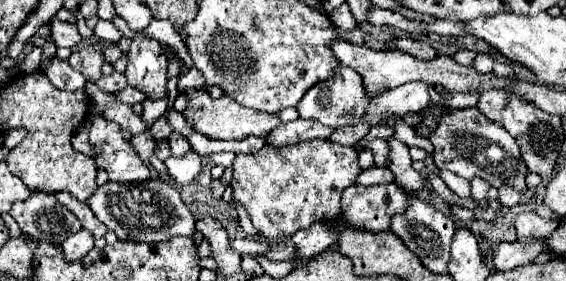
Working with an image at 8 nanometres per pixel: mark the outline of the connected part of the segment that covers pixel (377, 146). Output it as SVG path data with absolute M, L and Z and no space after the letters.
M370 139L362 149L370 149L374 155L374 165L388 167L388 145L386 139Z

